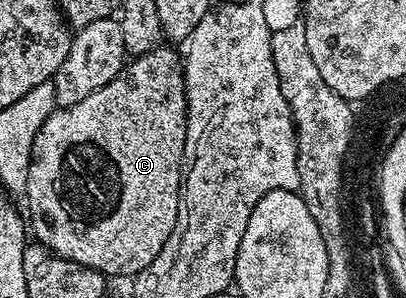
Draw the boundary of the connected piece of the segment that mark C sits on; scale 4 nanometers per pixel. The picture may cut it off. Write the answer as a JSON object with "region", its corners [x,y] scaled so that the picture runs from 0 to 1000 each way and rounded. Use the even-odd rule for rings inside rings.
{"region":[[[382,154],[350,188],[335,188],[310,218],[310,248],[296,248],[281,268],[271,268],[256,295],[200,329],[187,349],[138,359],[123,389],[116,389],[86,450],[86,470],[76,490],[76,554],[67,574],[67,711],[71,728],[71,765],[84,802],[108,836],[123,839],[133,856],[155,859],[177,872],[182,886],[207,886],[212,899],[234,899],[251,913],[256,930],[313,926],[330,930],[387,852],[397,852],[397,826],[416,799],[426,758],[436,745],[436,705],[441,701],[441,621],[446,614],[446,483],[411,446],[411,319],[421,309],[421,252],[438,245],[446,228],[446,201],[411,161]]]}

